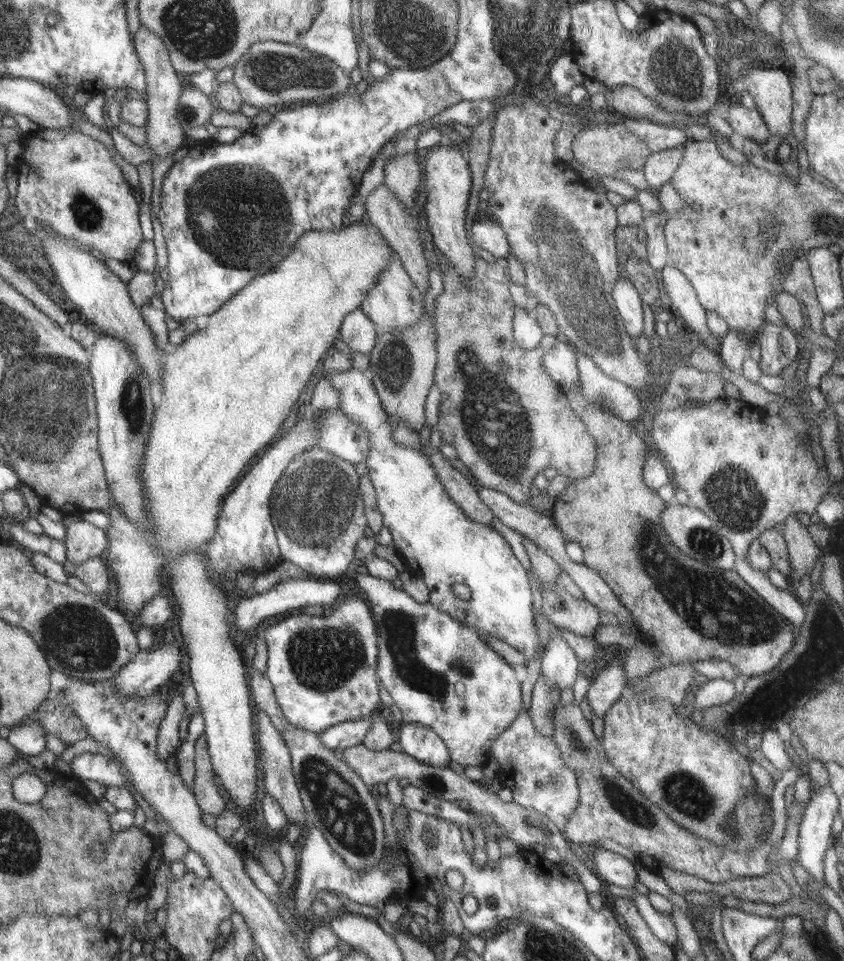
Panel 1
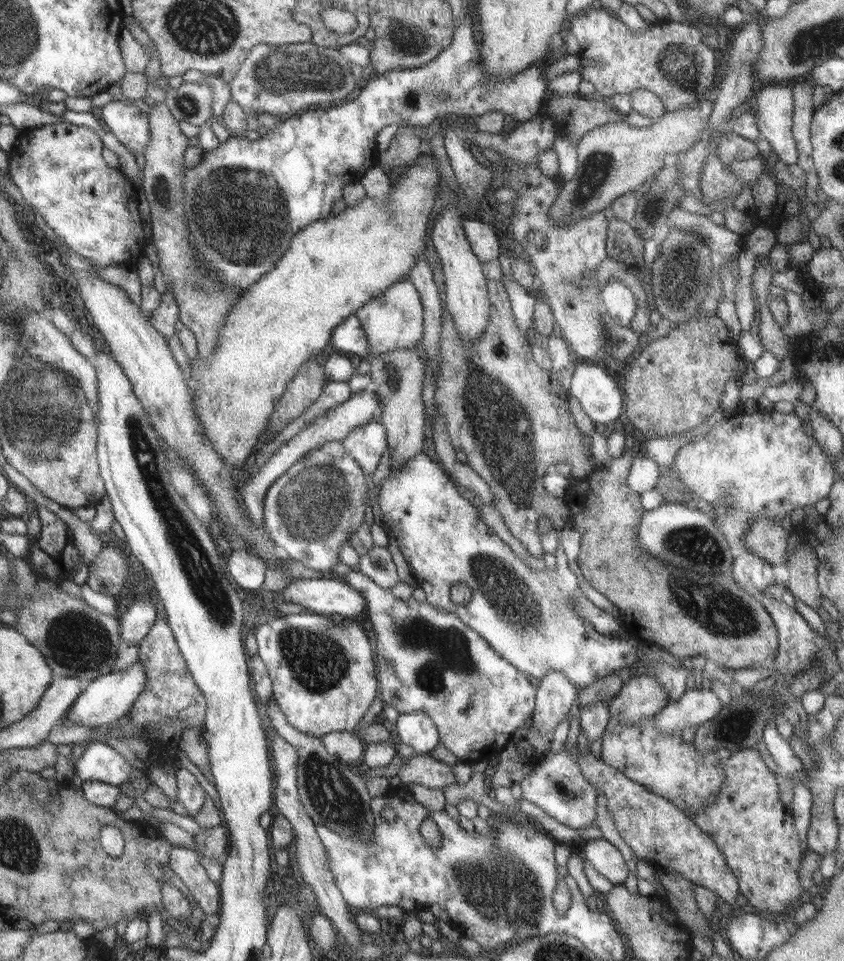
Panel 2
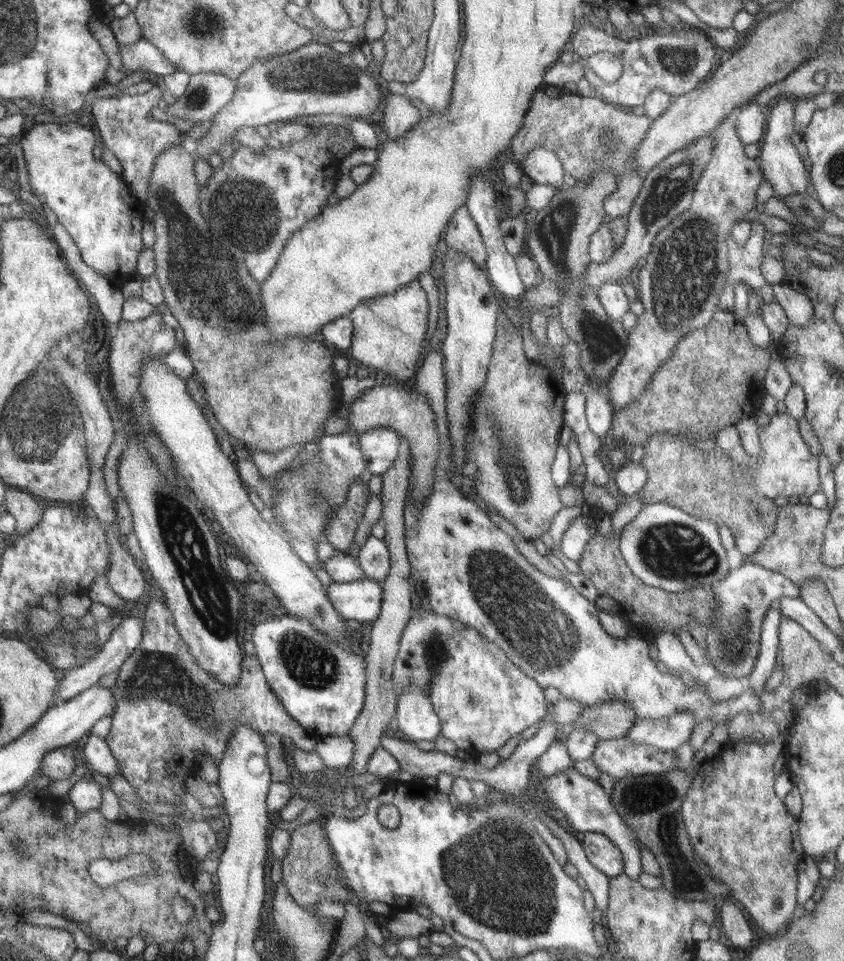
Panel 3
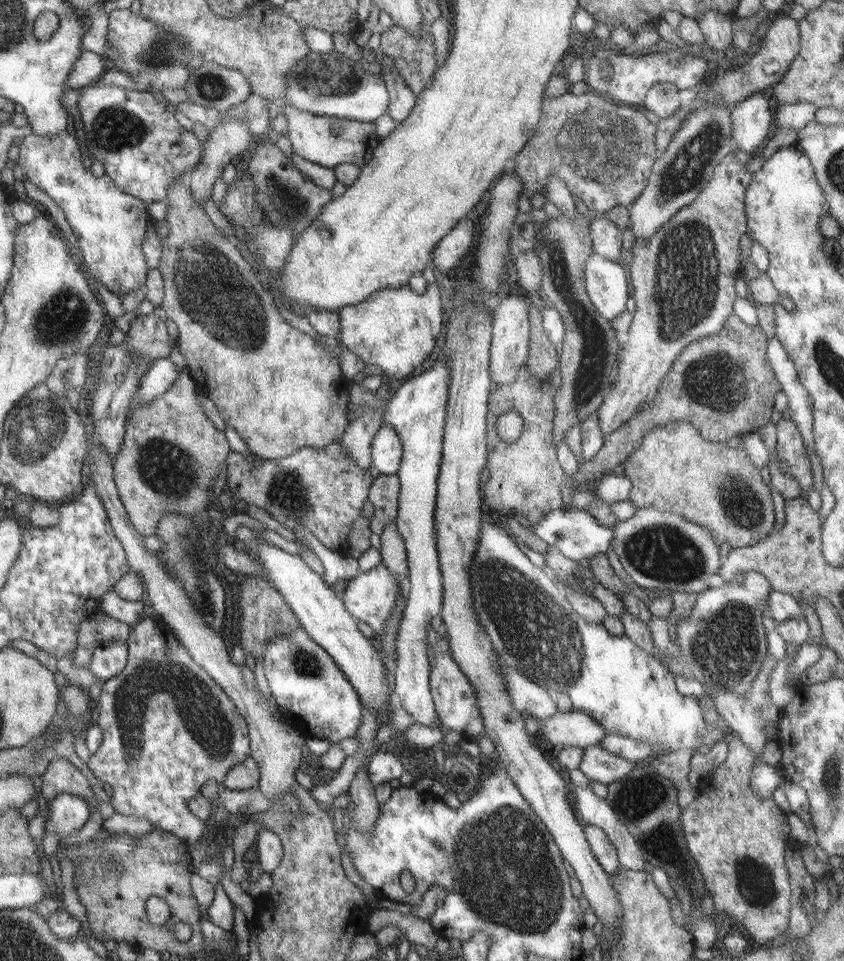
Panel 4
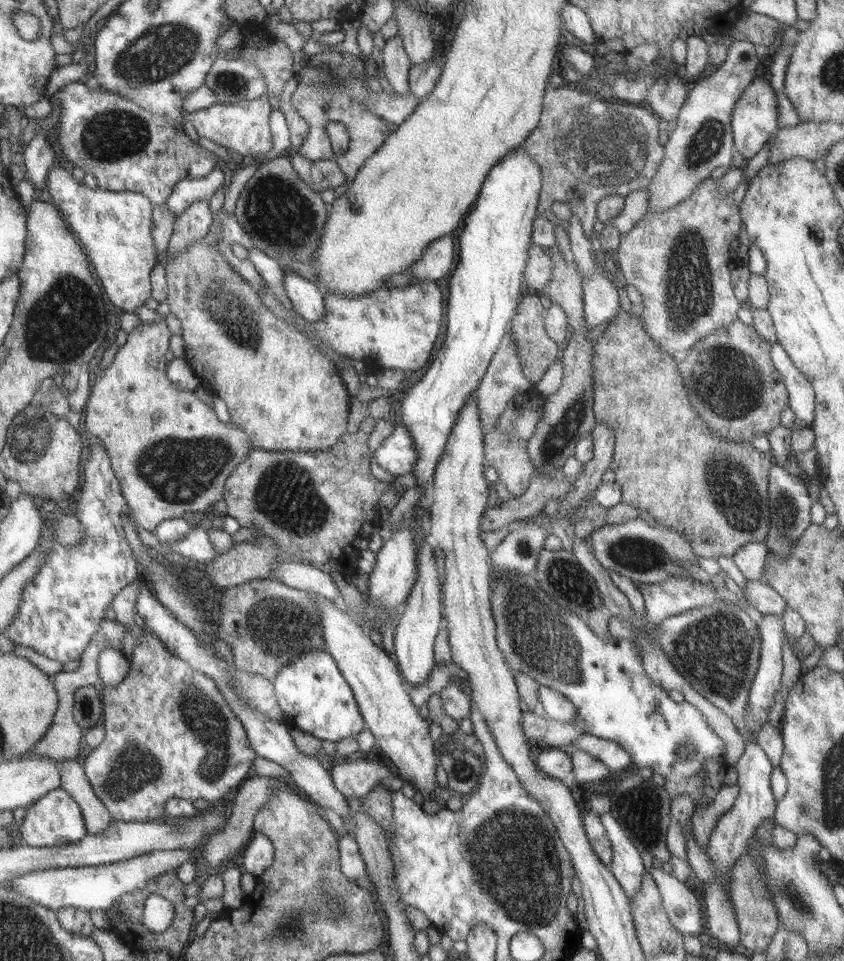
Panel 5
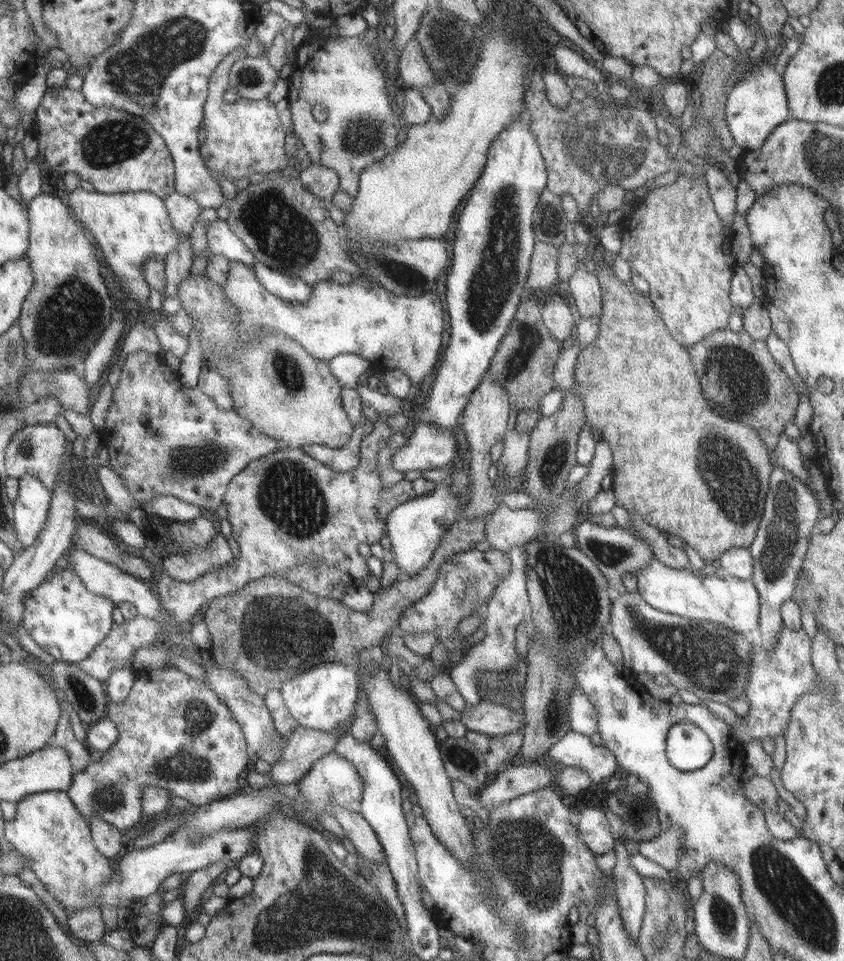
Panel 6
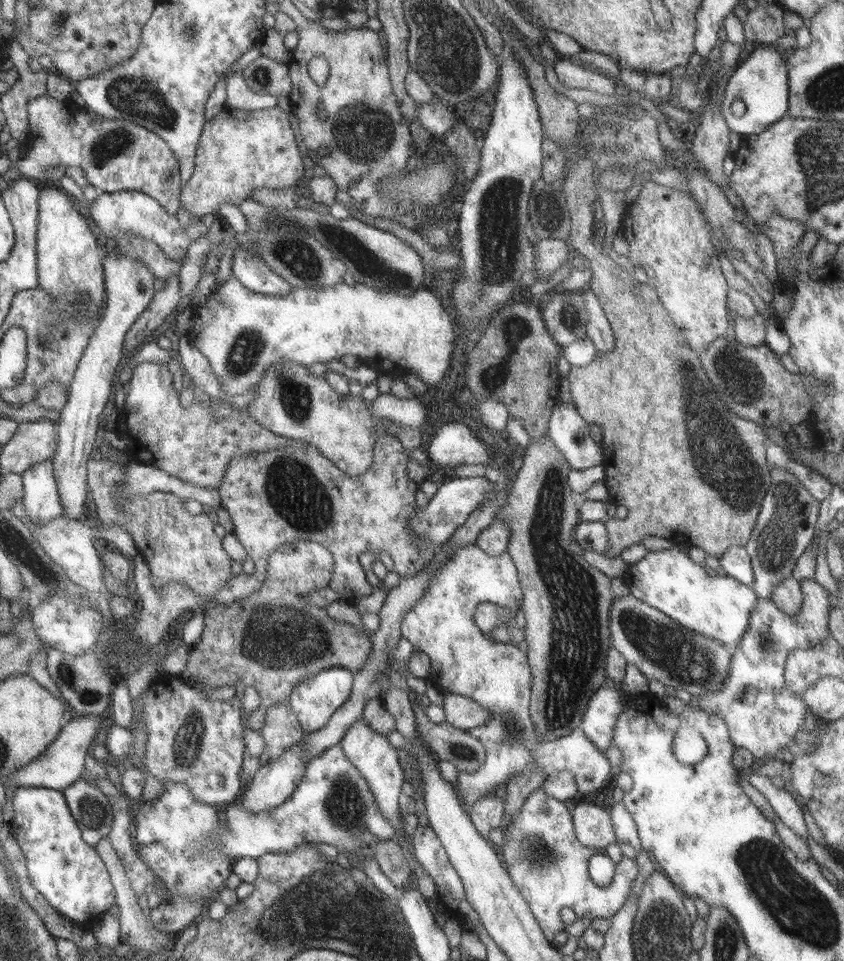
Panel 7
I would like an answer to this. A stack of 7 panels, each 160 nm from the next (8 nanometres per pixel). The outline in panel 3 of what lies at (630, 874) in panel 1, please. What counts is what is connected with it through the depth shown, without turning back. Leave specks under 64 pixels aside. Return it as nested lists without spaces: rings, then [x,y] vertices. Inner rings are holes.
[[[587,832],[580,836],[588,860],[608,877],[623,873],[623,851],[605,834]]]

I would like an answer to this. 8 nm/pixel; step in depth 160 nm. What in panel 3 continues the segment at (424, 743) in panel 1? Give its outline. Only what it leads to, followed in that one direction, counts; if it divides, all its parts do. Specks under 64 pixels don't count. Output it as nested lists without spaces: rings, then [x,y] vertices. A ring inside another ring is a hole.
[[[410,685],[397,698],[395,718],[402,738],[410,743],[436,740],[442,734],[442,720],[419,686]]]

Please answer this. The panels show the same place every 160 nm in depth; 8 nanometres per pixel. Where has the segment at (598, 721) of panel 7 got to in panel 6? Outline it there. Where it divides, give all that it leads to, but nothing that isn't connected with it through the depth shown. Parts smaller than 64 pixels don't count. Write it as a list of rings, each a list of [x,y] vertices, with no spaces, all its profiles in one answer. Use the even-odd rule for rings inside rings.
[[[578,689],[571,690],[568,719],[571,722],[571,729],[584,736],[590,737],[598,732],[598,712],[592,706],[588,695]]]

